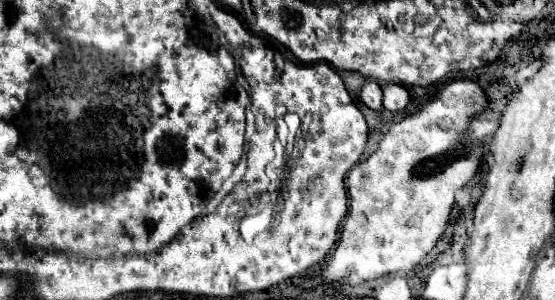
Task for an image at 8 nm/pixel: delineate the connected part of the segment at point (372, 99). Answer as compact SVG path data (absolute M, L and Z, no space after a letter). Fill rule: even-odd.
M372 79L366 81L366 85L362 87L362 93L360 93L360 99L366 107L374 109L374 111L380 111L382 109L382 89L378 83L374 83Z

